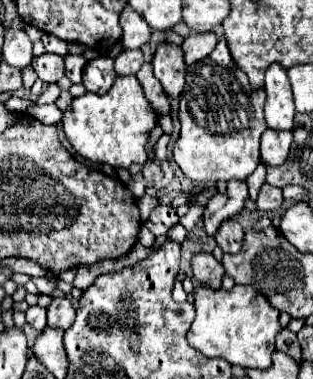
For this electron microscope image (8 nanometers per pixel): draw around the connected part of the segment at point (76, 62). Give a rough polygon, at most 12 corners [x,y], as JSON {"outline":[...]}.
{"outline":[[65,57],[65,75],[71,83],[81,83],[85,57]]}

